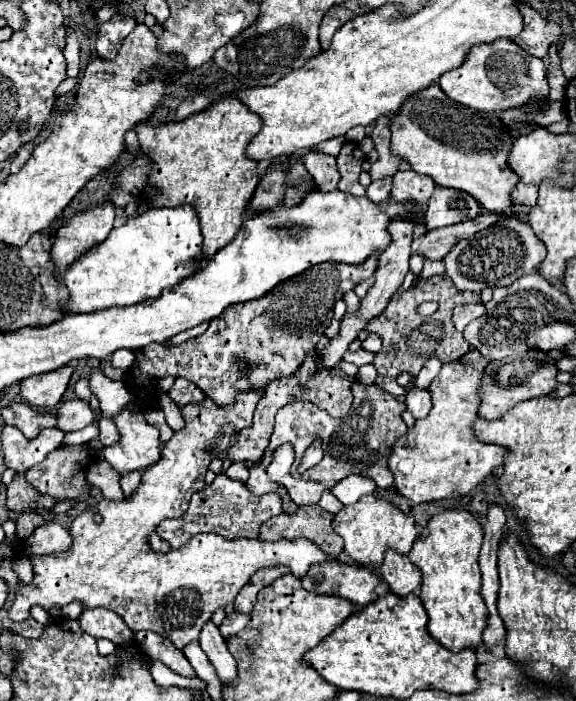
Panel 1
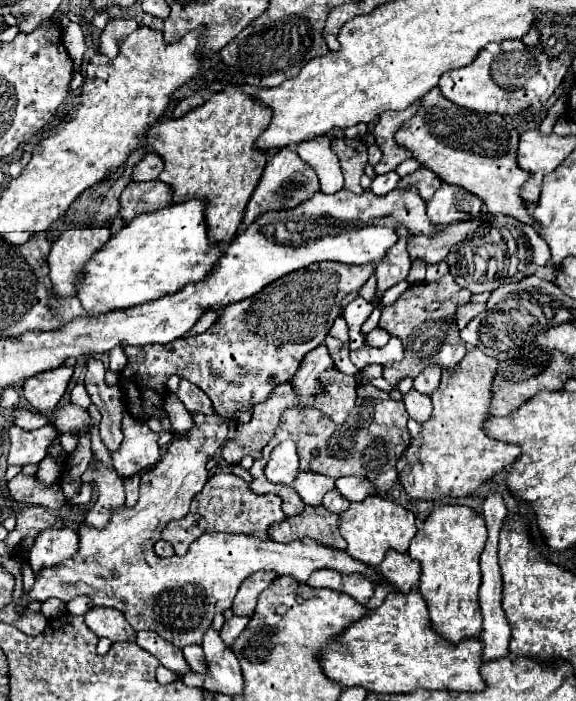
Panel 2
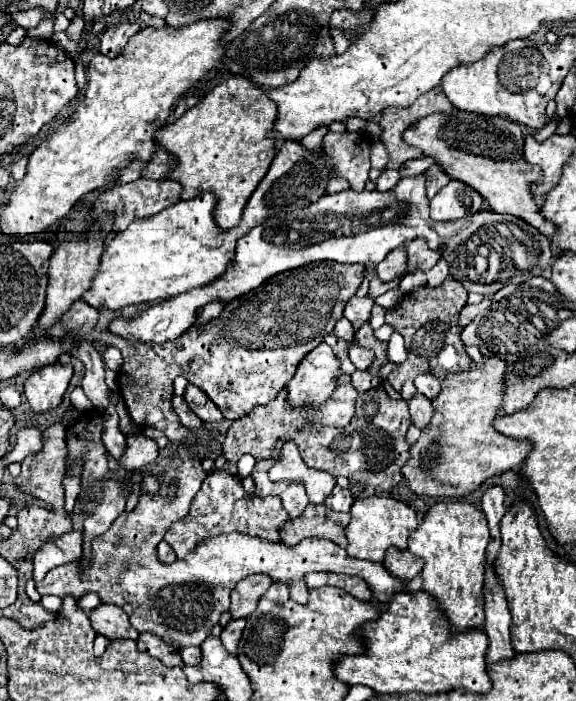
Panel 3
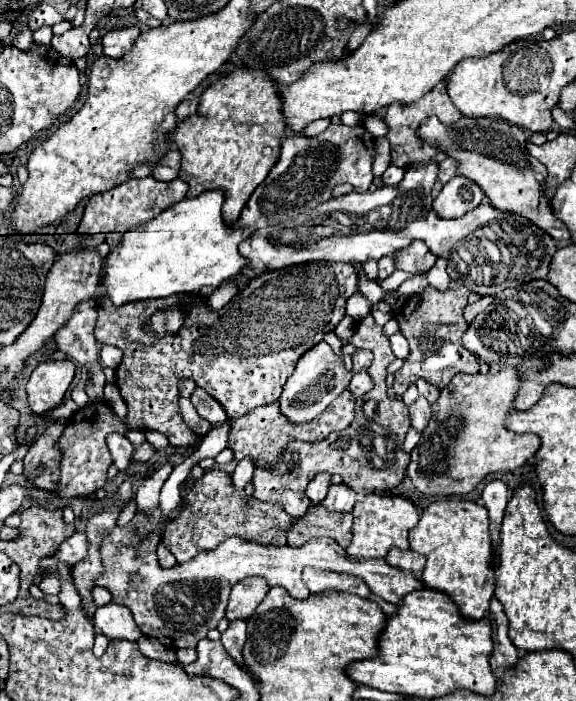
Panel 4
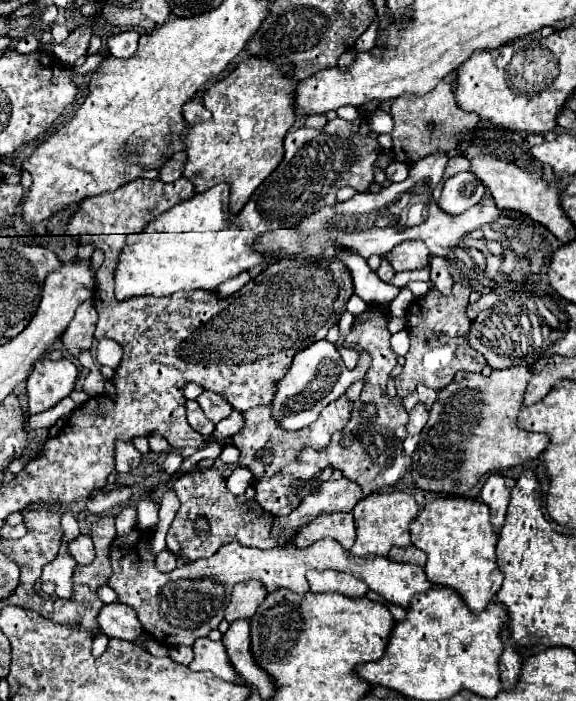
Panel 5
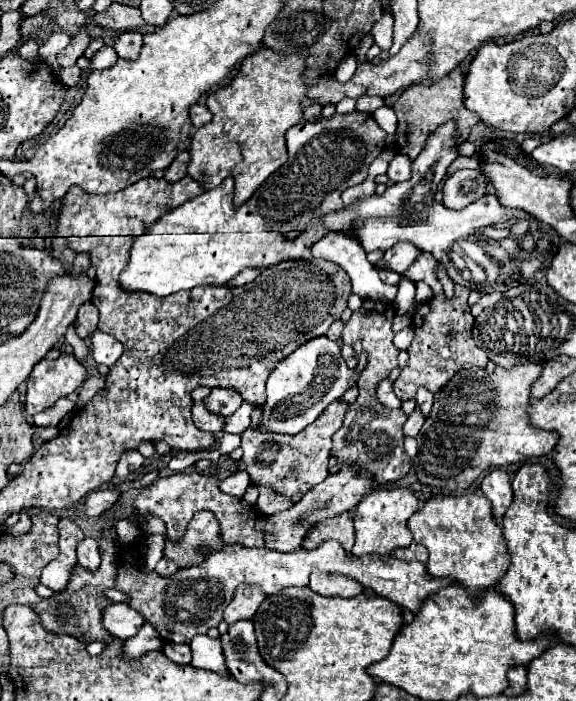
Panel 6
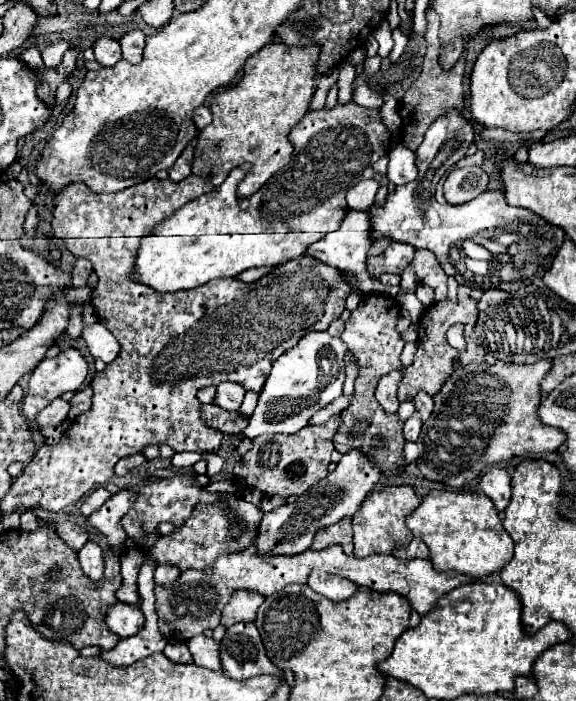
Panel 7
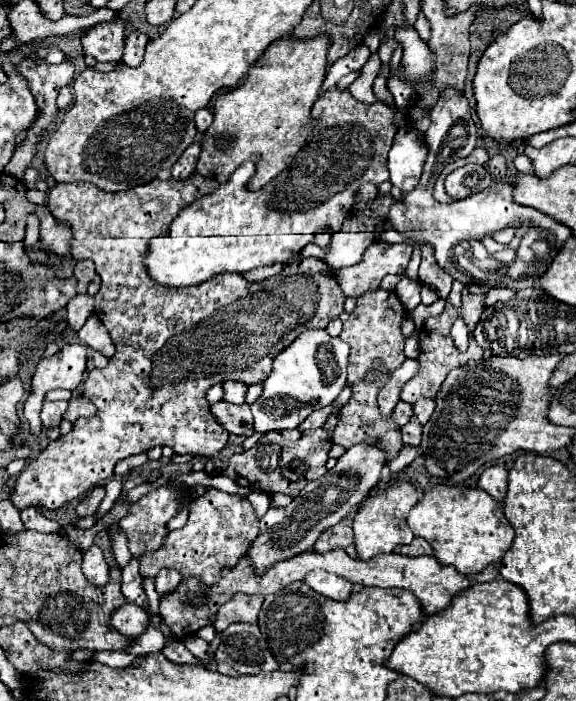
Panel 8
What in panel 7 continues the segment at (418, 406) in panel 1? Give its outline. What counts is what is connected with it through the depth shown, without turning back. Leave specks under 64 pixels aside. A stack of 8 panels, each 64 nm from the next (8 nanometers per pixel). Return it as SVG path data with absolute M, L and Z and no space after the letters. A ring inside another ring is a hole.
M412 414L412 416L404 422L404 438L410 440L410 442L416 442L416 440L418 440L418 434L420 434L420 428L422 428L420 416Z

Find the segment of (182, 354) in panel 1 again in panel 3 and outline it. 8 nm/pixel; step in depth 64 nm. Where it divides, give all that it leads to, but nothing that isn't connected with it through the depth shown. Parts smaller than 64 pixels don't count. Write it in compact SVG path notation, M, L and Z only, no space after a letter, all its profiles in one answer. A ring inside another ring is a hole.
M316 262L276 274L250 294L234 302L230 300L222 314L206 326L192 324L184 336L164 344L132 342L110 332L110 322L116 318L132 320L152 304L102 310L94 332L100 334L102 342L110 342L110 346L122 352L124 364L118 372L118 380L122 382L122 398L132 422L140 428L152 426L162 430L172 442L184 442L192 436L172 408L176 376L186 376L190 384L204 390L228 420L246 416L258 404L272 402L294 376L298 362L314 350L344 316L346 302L362 284L364 268L364 264Z

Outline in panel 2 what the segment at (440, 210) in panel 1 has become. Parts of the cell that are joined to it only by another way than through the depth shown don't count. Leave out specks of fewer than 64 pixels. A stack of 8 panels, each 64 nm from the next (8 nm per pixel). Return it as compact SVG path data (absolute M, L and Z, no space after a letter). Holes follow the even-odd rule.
M442 184L436 194L432 196L428 206L428 218L436 226L448 226L462 220L478 218L482 212L482 202L472 192L454 186L454 184Z

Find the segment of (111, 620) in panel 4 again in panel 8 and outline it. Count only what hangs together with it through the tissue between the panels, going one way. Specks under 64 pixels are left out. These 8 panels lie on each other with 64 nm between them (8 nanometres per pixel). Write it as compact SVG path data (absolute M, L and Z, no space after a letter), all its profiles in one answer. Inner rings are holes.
M124 604L120 606L114 616L112 616L112 626L124 634L124 636L140 636L140 634L128 634L128 632L146 632L150 624L150 618L148 618L148 612L136 604Z

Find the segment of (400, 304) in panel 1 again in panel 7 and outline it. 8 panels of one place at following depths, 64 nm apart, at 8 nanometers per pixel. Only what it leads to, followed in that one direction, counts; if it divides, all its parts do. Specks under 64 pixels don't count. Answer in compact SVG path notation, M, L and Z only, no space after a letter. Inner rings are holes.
M460 286L458 290L458 302L436 302L436 306L432 306L432 310L428 310L424 314L424 318L420 320L420 342L418 342L418 350L414 356L414 362L408 366L408 374L402 378L402 382L398 384L398 400L414 400L414 396L418 392L426 392L430 396L434 396L442 384L446 382L446 378L460 366L466 364L481 364L485 361L486 351L482 346L476 344L474 340L474 324L478 318L480 310L478 310L478 302L470 296L470 286ZM462 322L466 326L466 352L458 352L454 350L448 340L446 340L446 330L456 324Z

